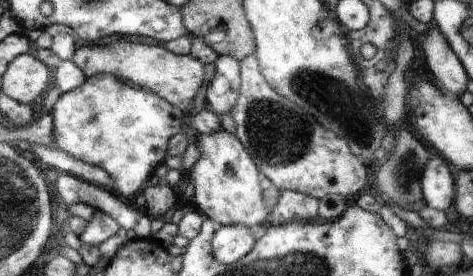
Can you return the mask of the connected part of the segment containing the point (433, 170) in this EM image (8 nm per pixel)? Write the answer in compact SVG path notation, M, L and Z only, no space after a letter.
M434 154L424 169L421 191L427 206L444 213L454 201L454 177L450 175L446 161Z

